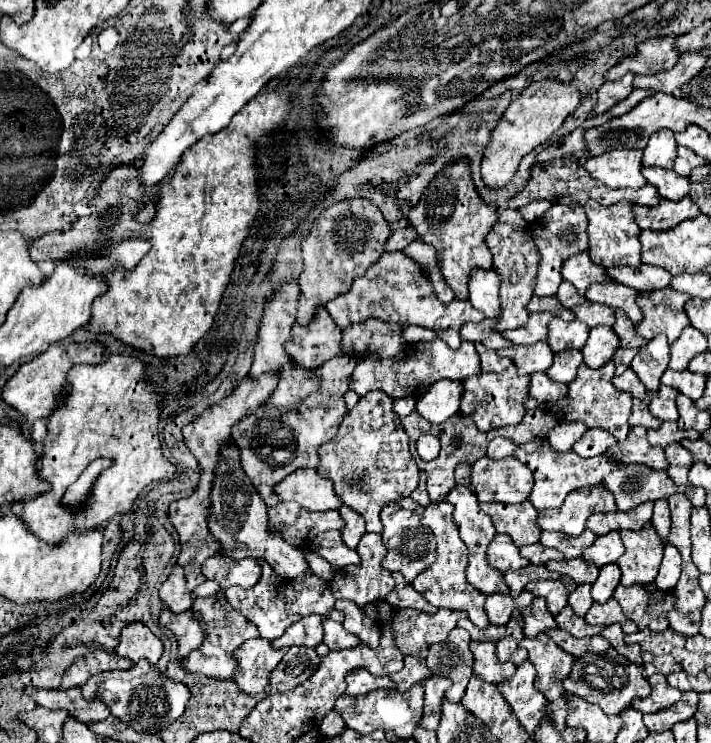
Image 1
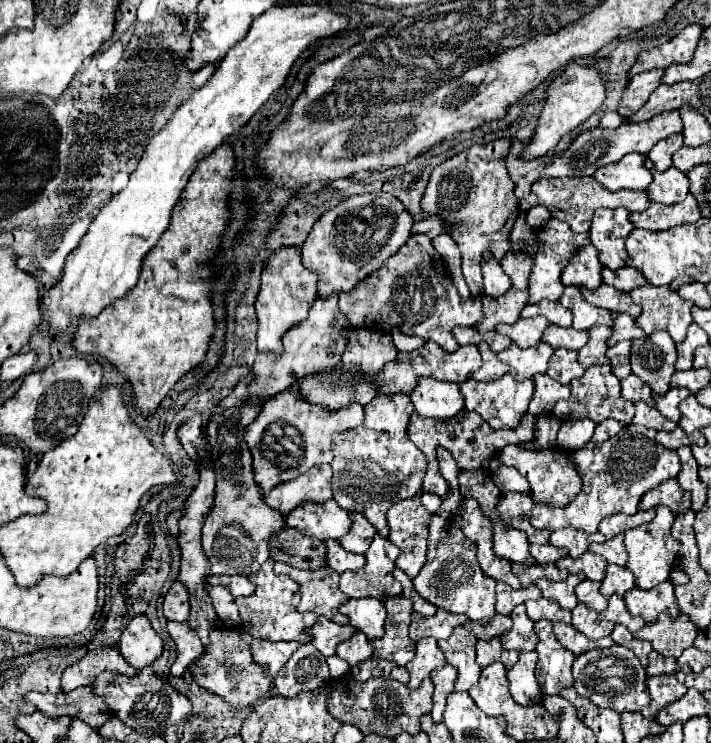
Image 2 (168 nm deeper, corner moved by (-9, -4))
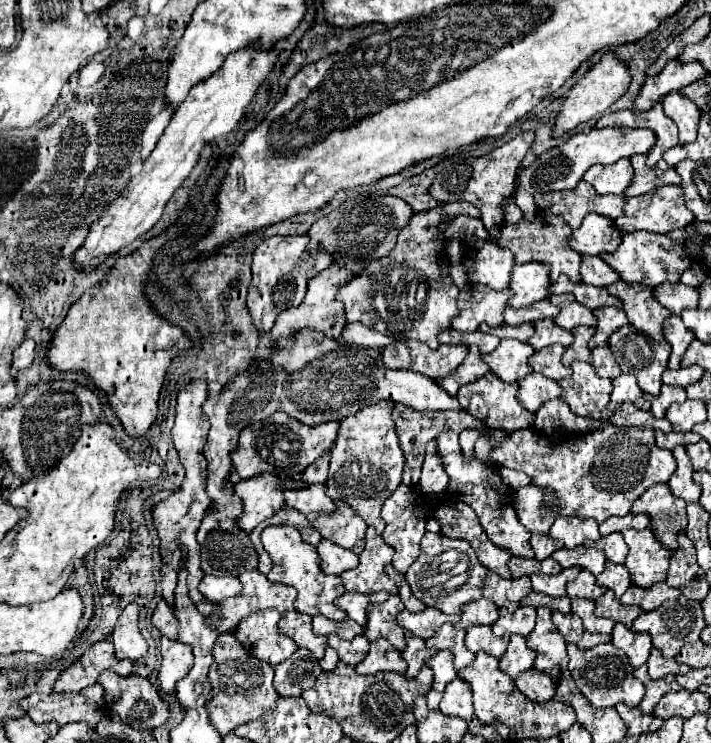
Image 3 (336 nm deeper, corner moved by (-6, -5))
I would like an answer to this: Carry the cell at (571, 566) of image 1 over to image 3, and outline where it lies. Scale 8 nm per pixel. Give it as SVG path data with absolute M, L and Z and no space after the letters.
M583 548L581 554L577 556L577 566L589 570L593 576L599 576L605 564L605 554L601 554L601 550L597 548Z

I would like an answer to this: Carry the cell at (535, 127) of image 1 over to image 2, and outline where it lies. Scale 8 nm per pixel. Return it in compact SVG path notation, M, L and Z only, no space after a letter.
M570 63L568 69L550 83L546 105L544 105L540 119L538 119L538 125L536 125L536 133L532 137L532 143L522 153L522 157L536 159L536 157L546 155L550 149L554 149L558 145L558 141L566 133L570 133L580 123L584 123L590 115L594 115L596 109L604 103L604 99L606 99L604 75L596 67L580 67L576 63Z

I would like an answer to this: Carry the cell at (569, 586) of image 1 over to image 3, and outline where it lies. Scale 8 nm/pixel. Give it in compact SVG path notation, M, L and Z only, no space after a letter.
M565 568L561 574L557 576L543 576L543 574L531 574L531 582L533 582L533 590L535 592L543 592L549 594L553 598L563 598L567 592L567 584L573 582L573 578L577 578L581 570L579 568Z

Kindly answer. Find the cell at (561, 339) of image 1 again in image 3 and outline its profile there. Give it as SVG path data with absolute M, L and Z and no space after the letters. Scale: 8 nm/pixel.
M545 318L545 320L537 320L535 324L535 334L533 338L529 340L529 344L535 348L535 350L541 350L549 344L563 344L565 348L573 342L573 334L569 330L563 330L561 326L557 326L553 320Z

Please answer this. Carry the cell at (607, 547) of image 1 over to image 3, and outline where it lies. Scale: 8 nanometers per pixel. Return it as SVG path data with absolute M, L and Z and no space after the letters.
M621 532L603 536L603 538L597 540L597 542L587 542L587 546L593 546L593 548L603 550L609 562L615 562L615 564L623 564L623 562L625 562L625 556L627 556L627 544L625 544Z

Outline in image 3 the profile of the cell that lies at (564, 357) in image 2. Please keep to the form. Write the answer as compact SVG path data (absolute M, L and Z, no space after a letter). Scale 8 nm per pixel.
M551 344L551 346L535 352L533 360L529 360L533 366L533 372L539 372L551 380L561 380L561 378L569 376L571 368L561 364L563 352L565 352L565 346L561 346L561 344Z

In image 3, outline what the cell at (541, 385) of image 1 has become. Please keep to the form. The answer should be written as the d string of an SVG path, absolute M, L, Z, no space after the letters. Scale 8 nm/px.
M529 374L527 378L519 380L519 402L529 410L535 412L541 408L545 402L555 400L561 396L561 386L555 380L549 380L541 374Z

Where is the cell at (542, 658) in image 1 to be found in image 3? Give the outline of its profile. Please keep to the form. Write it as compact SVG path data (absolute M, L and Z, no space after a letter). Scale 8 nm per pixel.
M549 608L537 610L537 624L527 638L527 646L537 652L537 658L533 664L537 672L551 676L555 684L559 684L565 678L571 678L569 668L567 668L569 656L565 650L565 640L557 634L551 622Z

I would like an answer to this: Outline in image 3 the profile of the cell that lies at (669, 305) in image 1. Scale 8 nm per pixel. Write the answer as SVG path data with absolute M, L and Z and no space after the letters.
M615 282L607 290L623 300L623 310L631 326L647 332L655 340L665 340L663 322L671 316L671 312L655 300L653 288L643 284Z

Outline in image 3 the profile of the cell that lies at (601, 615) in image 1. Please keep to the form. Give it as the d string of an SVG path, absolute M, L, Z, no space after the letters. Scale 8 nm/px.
M607 590L607 594L603 594L597 602L595 602L595 614L601 618L611 618L613 622L621 622L627 628L631 628L633 620L643 612L639 606L625 606L619 600L615 600L613 592Z

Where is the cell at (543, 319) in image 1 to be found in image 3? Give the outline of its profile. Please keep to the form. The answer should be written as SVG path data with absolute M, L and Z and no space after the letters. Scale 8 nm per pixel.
M521 324L521 326L497 326L497 328L491 328L491 326L479 326L479 330L483 332L489 332L489 334L495 334L499 338L515 338L519 342L527 342L533 334L535 334L535 328L533 324Z

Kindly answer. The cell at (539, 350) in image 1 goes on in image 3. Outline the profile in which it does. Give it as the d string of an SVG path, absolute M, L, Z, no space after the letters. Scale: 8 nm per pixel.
M501 340L497 350L483 356L489 364L491 372L497 374L503 382L519 382L527 374L533 372L529 366L529 358L535 354L531 344L523 344L517 340Z

